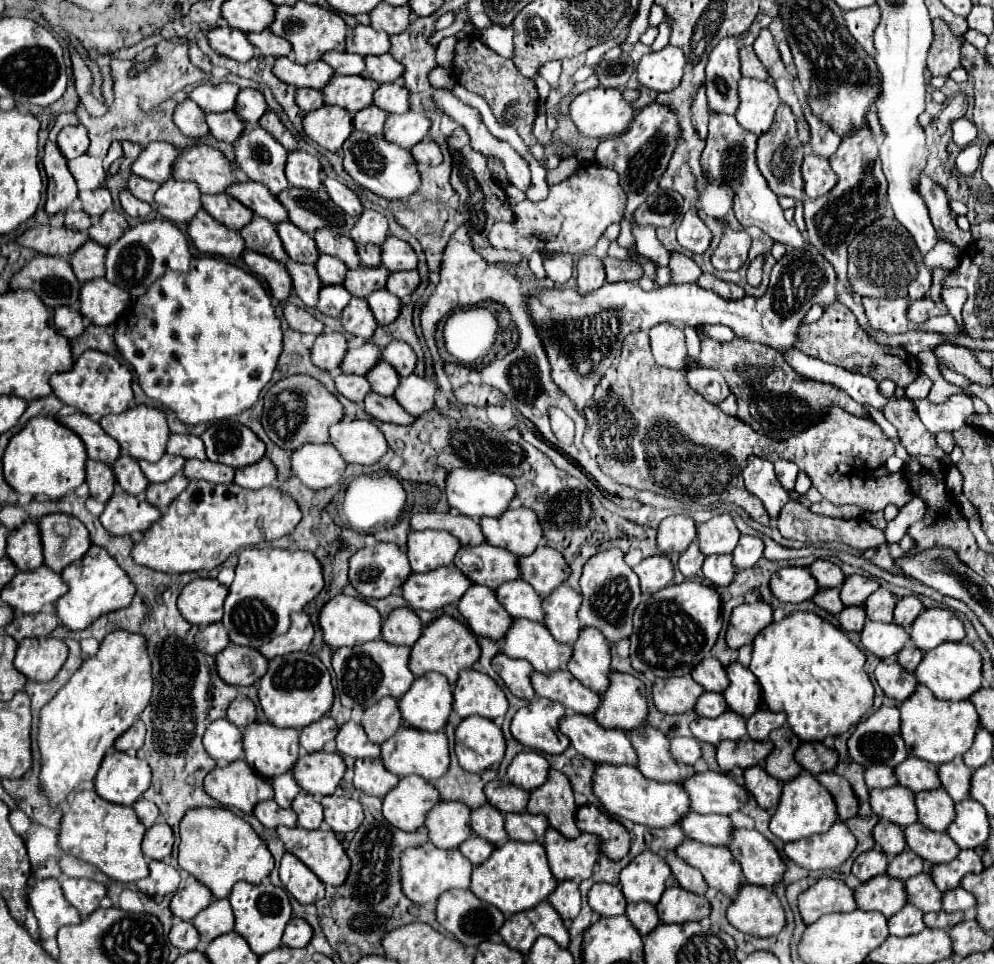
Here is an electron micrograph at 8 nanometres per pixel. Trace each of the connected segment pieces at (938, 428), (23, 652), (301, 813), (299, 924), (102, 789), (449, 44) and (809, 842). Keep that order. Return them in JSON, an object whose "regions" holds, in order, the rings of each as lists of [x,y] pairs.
{"regions":[[[[953,395],[943,405],[933,405],[927,399],[913,401],[913,403],[917,407],[919,417],[923,419],[923,425],[933,435],[943,433],[943,431],[955,431],[961,425],[965,425],[971,415],[975,415],[973,397],[969,397],[969,395]]],[[[53,637],[19,643],[13,667],[31,681],[51,681],[67,659],[67,645]]],[[[299,793],[295,797],[293,811],[297,813],[297,823],[303,829],[317,829],[323,823],[323,807],[307,793]]],[[[291,919],[287,923],[285,935],[283,935],[283,945],[287,947],[307,947],[313,931],[305,919]]],[[[115,751],[105,755],[97,775],[95,775],[95,791],[119,805],[133,805],[151,783],[151,767],[127,753]]],[[[447,37],[447,39],[443,39],[443,41],[439,43],[439,47],[437,47],[437,63],[439,63],[441,67],[451,69],[455,43],[457,43],[457,39],[455,39],[455,37]]],[[[835,823],[825,835],[815,835],[815,837],[809,837],[809,839],[799,839],[797,843],[787,843],[783,851],[799,867],[803,867],[807,871],[817,871],[817,869],[839,867],[853,853],[853,849],[855,849],[853,833],[845,827],[845,823]]]]}

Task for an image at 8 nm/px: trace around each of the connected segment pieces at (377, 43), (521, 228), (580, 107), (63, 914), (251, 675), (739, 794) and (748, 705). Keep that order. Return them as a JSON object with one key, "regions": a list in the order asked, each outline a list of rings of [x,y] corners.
{"regions":[[[[357,25],[355,29],[351,29],[347,43],[347,51],[357,53],[361,57],[383,55],[389,51],[389,47],[389,35],[385,35],[383,31],[373,31],[369,25]]],[[[599,163],[583,165],[581,171],[557,185],[549,187],[545,201],[521,201],[513,207],[513,221],[495,223],[489,233],[489,243],[495,249],[509,249],[521,253],[525,259],[533,251],[547,253],[567,253],[571,257],[585,255],[595,247],[597,239],[605,233],[611,223],[623,219],[627,197],[619,187],[619,175],[601,167]]],[[[595,87],[571,101],[569,117],[583,137],[607,139],[621,135],[629,127],[633,109],[617,89]]],[[[41,879],[29,887],[29,907],[39,921],[41,939],[53,939],[63,925],[81,923],[79,913],[65,899],[57,879]]],[[[227,645],[217,657],[217,675],[235,687],[249,687],[257,683],[267,671],[267,659],[251,647]]],[[[695,773],[681,783],[695,813],[731,815],[747,803],[747,791],[725,773]]],[[[739,663],[729,665],[727,675],[731,681],[731,685],[723,693],[727,705],[731,707],[733,713],[745,719],[751,717],[761,705],[761,689],[757,679],[753,679],[753,673]]]]}

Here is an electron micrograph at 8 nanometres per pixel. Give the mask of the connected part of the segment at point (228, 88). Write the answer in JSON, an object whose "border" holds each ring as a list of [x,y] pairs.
{"border":[[[203,83],[189,93],[189,99],[195,101],[205,113],[209,113],[209,111],[221,113],[221,111],[233,109],[237,91],[239,91],[239,87],[233,83],[219,83],[219,85]]]}

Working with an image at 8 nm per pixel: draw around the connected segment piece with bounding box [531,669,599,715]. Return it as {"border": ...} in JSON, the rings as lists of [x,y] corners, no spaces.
{"border":[[[557,669],[549,673],[533,671],[531,683],[539,697],[553,699],[575,713],[593,715],[593,711],[597,709],[599,695],[581,685],[573,675],[569,675],[567,669]]]}

